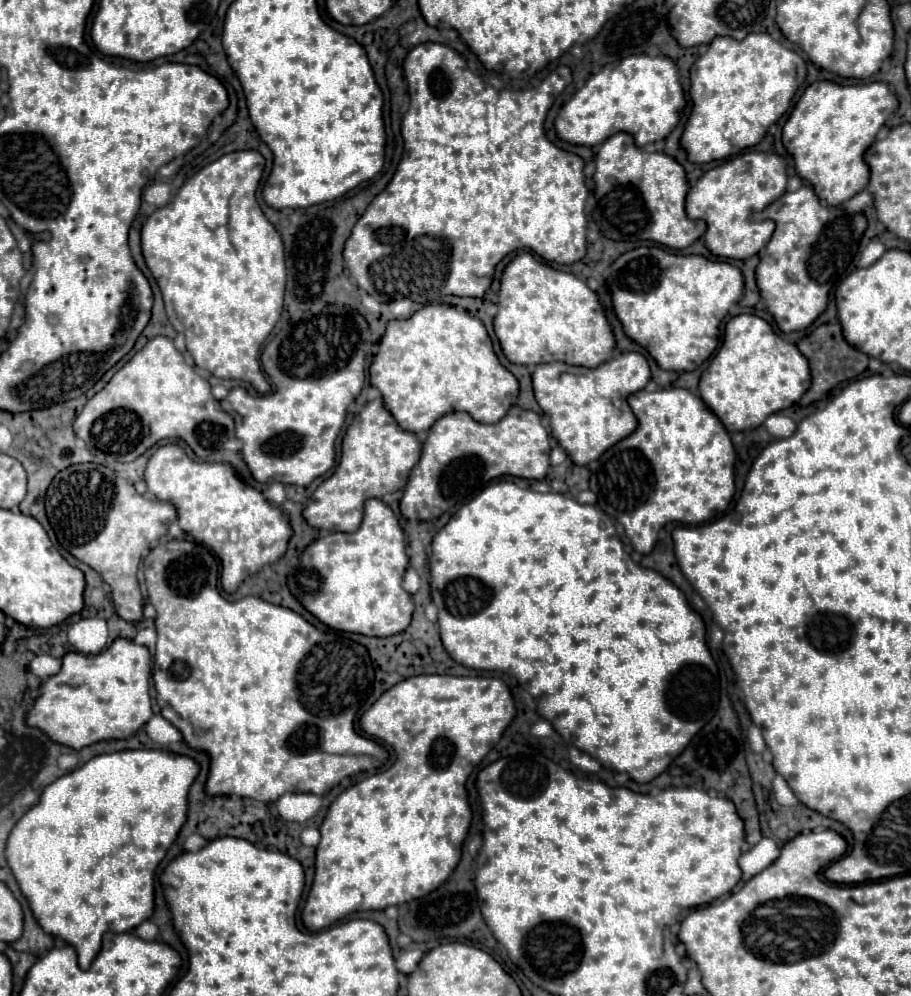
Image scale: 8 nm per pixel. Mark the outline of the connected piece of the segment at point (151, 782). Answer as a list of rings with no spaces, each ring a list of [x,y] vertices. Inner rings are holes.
[[[122,750],[122,752],[112,752],[112,754],[100,754],[100,756],[94,756],[92,760],[88,760],[84,766],[80,766],[80,768],[60,776],[52,784],[48,784],[42,790],[42,796],[40,796],[38,804],[28,808],[26,814],[12,828],[12,832],[8,836],[8,842],[6,842],[8,868],[12,870],[18,886],[20,886],[20,892],[28,900],[30,910],[32,910],[36,922],[40,924],[40,928],[46,934],[50,934],[54,938],[60,938],[66,944],[74,946],[76,954],[78,954],[78,964],[80,964],[82,970],[90,968],[92,958],[100,950],[102,934],[106,930],[116,932],[116,934],[118,932],[128,932],[128,930],[134,930],[138,924],[142,924],[144,920],[150,918],[152,908],[154,908],[154,870],[160,864],[160,860],[164,858],[170,844],[176,840],[178,830],[182,828],[182,824],[186,820],[188,788],[194,782],[196,774],[198,774],[198,764],[192,758],[178,756],[178,754],[172,754],[172,752],[166,752],[166,750]]]

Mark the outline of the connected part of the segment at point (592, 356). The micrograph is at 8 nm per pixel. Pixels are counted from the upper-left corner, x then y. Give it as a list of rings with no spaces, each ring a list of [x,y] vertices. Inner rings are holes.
[[[520,252],[502,270],[496,306],[494,332],[504,356],[512,364],[536,366],[542,362],[564,362],[596,368],[614,350],[612,328],[598,296],[576,276],[550,268],[530,252]]]

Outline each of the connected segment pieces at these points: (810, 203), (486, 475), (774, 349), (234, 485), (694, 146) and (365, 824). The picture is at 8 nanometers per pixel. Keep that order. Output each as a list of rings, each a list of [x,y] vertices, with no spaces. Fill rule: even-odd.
[[[810,186],[786,192],[762,212],[762,218],[772,220],[776,230],[756,266],[760,298],[782,332],[804,330],[826,310],[830,290],[850,272],[866,218],[820,204]]]
[[[512,408],[496,424],[474,422],[468,414],[444,414],[422,444],[420,462],[412,468],[400,500],[400,514],[408,520],[434,520],[500,476],[542,480],[550,468],[548,454],[548,432],[536,412]]]
[[[738,314],[728,320],[724,342],[698,384],[700,398],[730,434],[760,426],[770,414],[800,400],[804,390],[808,390],[808,360],[794,344],[774,334],[768,322],[752,314]]]
[[[170,444],[160,446],[150,456],[144,480],[148,494],[176,508],[178,526],[220,558],[220,582],[228,594],[234,594],[238,586],[262,566],[284,556],[292,528],[282,510],[270,506],[256,488],[238,480],[228,464],[194,462],[182,448]]]
[[[748,34],[740,42],[734,38],[714,38],[708,46],[708,52],[700,56],[690,68],[692,114],[684,126],[680,148],[688,154],[690,162],[706,164],[736,156],[744,148],[758,144],[764,138],[768,126],[772,126],[788,110],[790,100],[798,86],[804,82],[804,78],[806,78],[804,58],[798,52],[784,48],[768,34]]]
[[[418,675],[414,678],[408,678],[408,680],[402,680],[398,682],[396,686],[392,686],[390,690],[386,690],[362,716],[360,716],[360,728],[372,736],[372,738],[378,738],[382,742],[388,742],[394,752],[396,752],[396,760],[394,764],[384,770],[384,772],[378,772],[354,786],[350,786],[348,790],[344,790],[328,808],[326,816],[324,816],[324,822],[320,826],[320,834],[322,834],[322,840],[320,844],[316,846],[316,874],[314,874],[314,882],[312,882],[312,888],[310,888],[310,894],[306,898],[306,904],[302,908],[302,924],[308,928],[308,930],[322,930],[322,928],[328,928],[330,924],[334,924],[336,920],[344,918],[346,914],[350,912],[358,912],[358,910],[384,910],[388,906],[394,906],[394,904],[402,904],[402,902],[410,902],[410,900],[416,900],[416,898],[422,898],[426,896],[428,892],[436,890],[436,886],[440,886],[450,874],[452,870],[456,868],[458,860],[460,860],[460,854],[462,854],[462,842],[468,834],[468,826],[470,826],[470,820],[472,820],[472,810],[468,806],[468,796],[466,796],[466,780],[472,772],[472,768],[490,752],[490,748],[500,740],[504,728],[512,722],[512,718],[516,716],[516,708],[514,708],[514,700],[512,700],[512,694],[508,690],[508,686],[496,677],[483,677],[483,676],[451,676],[451,675]]]

